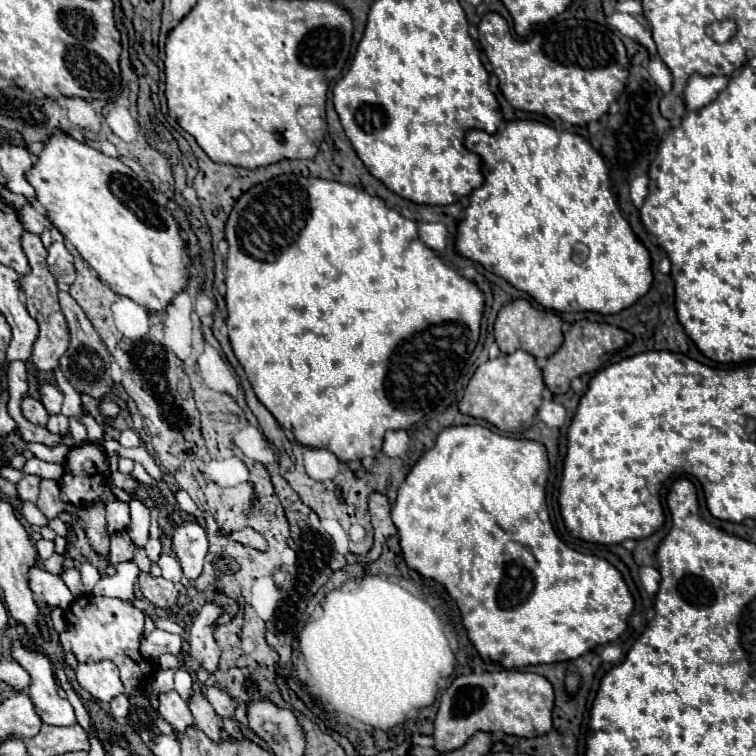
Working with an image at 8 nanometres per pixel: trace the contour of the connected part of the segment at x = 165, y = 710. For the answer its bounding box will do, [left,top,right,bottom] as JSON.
[159,691,193,733]

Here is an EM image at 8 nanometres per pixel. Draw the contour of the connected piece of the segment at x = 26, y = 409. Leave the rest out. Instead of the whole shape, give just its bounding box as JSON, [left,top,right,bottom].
[21,395,49,425]

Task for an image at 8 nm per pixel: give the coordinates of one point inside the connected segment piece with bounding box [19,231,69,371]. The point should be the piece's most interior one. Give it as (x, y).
(40, 288)

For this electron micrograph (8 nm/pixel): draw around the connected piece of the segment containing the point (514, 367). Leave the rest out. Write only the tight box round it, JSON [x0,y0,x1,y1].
[459,351,545,433]

